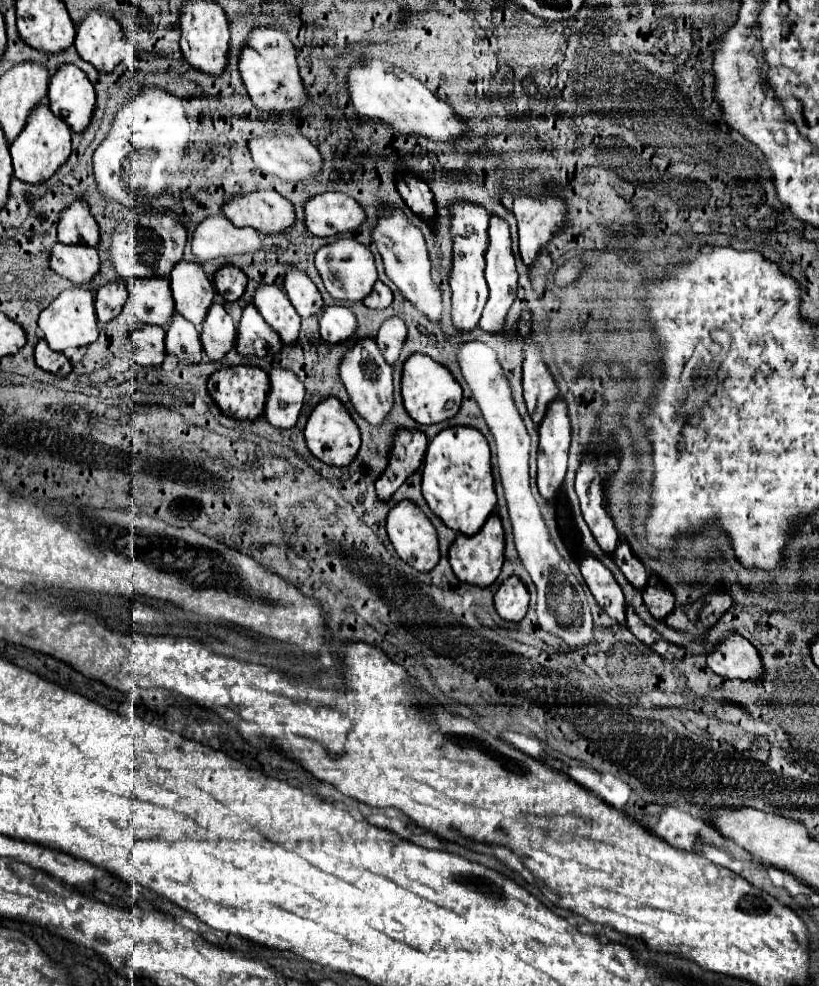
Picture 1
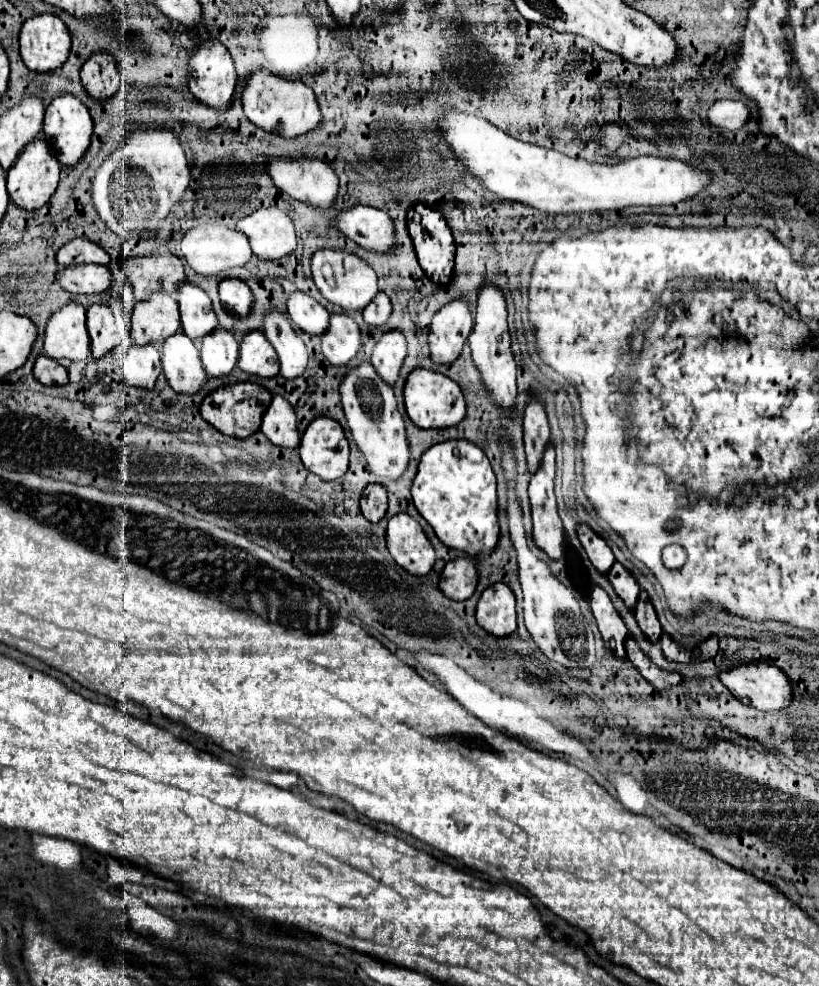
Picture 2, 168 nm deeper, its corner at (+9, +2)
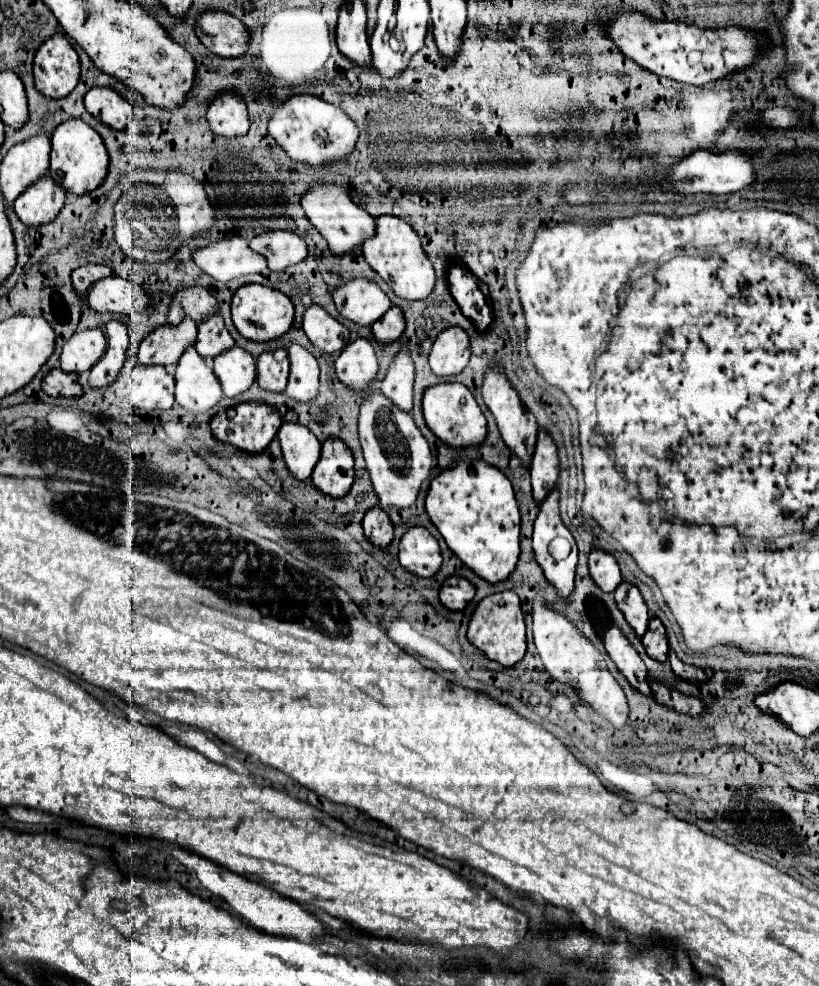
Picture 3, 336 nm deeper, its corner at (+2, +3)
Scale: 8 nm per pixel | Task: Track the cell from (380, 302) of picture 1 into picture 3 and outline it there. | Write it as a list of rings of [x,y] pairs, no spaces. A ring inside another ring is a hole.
[[[392,306],[380,320],[376,320],[376,324],[372,324],[372,334],[378,346],[388,346],[404,334],[404,328],[406,322],[402,310],[398,306]]]

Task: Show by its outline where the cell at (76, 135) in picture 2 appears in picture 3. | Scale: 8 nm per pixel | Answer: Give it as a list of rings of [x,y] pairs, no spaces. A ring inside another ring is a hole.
[[[68,120],[68,124],[60,124],[56,128],[56,134],[52,134],[52,154],[50,154],[50,178],[60,184],[66,192],[84,196],[96,190],[106,174],[108,174],[108,152],[98,136],[96,130],[92,130],[82,120]]]

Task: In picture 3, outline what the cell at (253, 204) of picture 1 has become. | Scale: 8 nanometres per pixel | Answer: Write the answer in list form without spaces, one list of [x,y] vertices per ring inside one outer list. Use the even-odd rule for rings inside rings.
[[[266,232],[250,242],[250,248],[268,260],[270,270],[284,270],[308,256],[306,242],[292,232]]]

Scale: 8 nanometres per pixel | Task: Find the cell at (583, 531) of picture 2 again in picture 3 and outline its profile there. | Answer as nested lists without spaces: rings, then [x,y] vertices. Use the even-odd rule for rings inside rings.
[[[592,548],[590,556],[588,556],[588,568],[590,568],[590,576],[592,576],[594,584],[602,592],[614,592],[618,588],[618,584],[622,582],[620,568],[618,568],[614,556],[602,552],[600,548]]]

